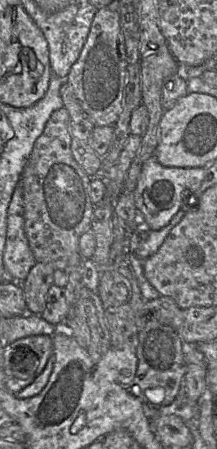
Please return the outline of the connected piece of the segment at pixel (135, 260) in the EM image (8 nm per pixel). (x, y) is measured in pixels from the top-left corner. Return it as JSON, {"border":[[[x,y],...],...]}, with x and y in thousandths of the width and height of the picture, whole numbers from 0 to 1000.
{"border":[[[848,450],[839,463],[793,483],[783,494],[733,512],[696,512],[664,492],[636,492],[594,530],[599,592],[618,604],[668,670],[733,664],[742,657],[673,621],[659,597],[664,586],[728,559],[788,512],[871,468]]]}

